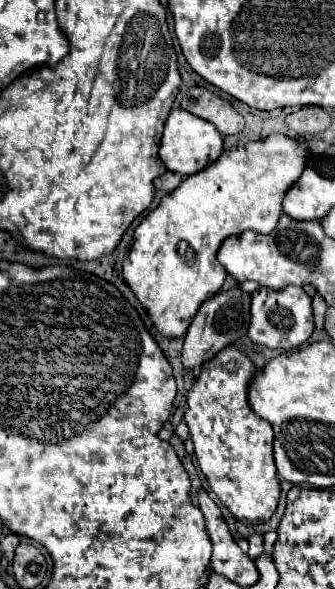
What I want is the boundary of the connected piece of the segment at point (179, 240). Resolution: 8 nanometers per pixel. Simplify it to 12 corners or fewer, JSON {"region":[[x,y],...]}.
{"region":[[233,146],[135,228],[123,278],[163,336],[221,290],[225,238],[275,230],[309,156]]}

